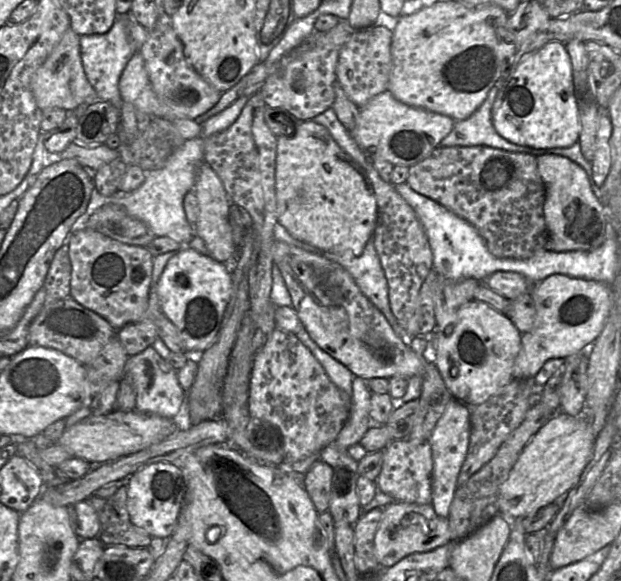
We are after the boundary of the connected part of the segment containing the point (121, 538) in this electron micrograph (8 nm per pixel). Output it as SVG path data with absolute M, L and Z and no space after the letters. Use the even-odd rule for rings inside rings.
M120 485L109 498L92 495L87 501L99 516L101 528L98 538L104 545L129 548L152 546L152 537L131 522L127 509L126 485Z

